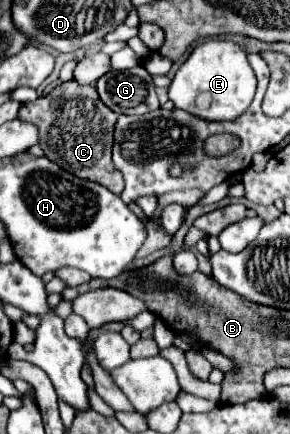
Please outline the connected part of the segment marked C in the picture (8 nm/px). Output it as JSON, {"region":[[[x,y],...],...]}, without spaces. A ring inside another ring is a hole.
{"region":[[[76,80],[62,82],[48,96],[22,104],[20,120],[38,128],[38,144],[44,150],[44,156],[56,162],[60,168],[78,178],[98,182],[116,194],[122,192],[122,174],[112,164],[114,126],[118,122],[118,114],[98,98],[96,84],[82,86]]]}

